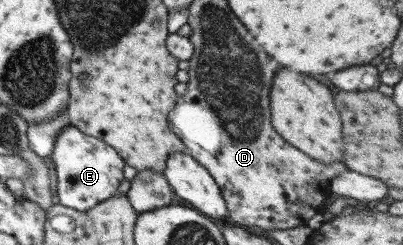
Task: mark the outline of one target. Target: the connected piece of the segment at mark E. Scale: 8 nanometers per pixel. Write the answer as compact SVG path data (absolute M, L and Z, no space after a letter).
M72 124L64 127L54 140L52 153L54 169L58 179L57 193L59 204L73 210L85 212L98 203L110 199L124 178L125 161L120 154L104 140L84 135Z

